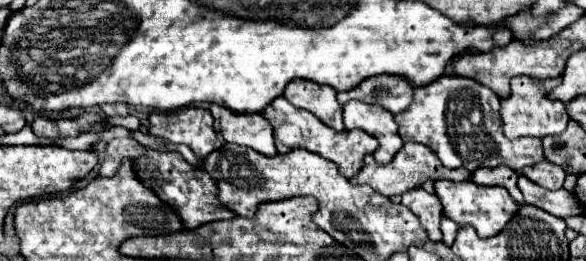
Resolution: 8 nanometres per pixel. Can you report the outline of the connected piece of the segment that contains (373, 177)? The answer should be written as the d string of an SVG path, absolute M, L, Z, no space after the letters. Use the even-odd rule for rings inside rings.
M403 144L403 148L395 154L395 158L389 164L377 164L373 160L373 156L365 156L363 168L357 172L357 176L349 178L351 184L367 184L371 186L375 192L383 194L383 196L395 196L395 194L403 194L415 186L421 186L425 180L439 180L439 178L451 178L451 180L467 180L469 172L463 170L449 170L443 168L443 164L439 164L439 158L433 152L427 152L427 148L423 148L423 144Z

